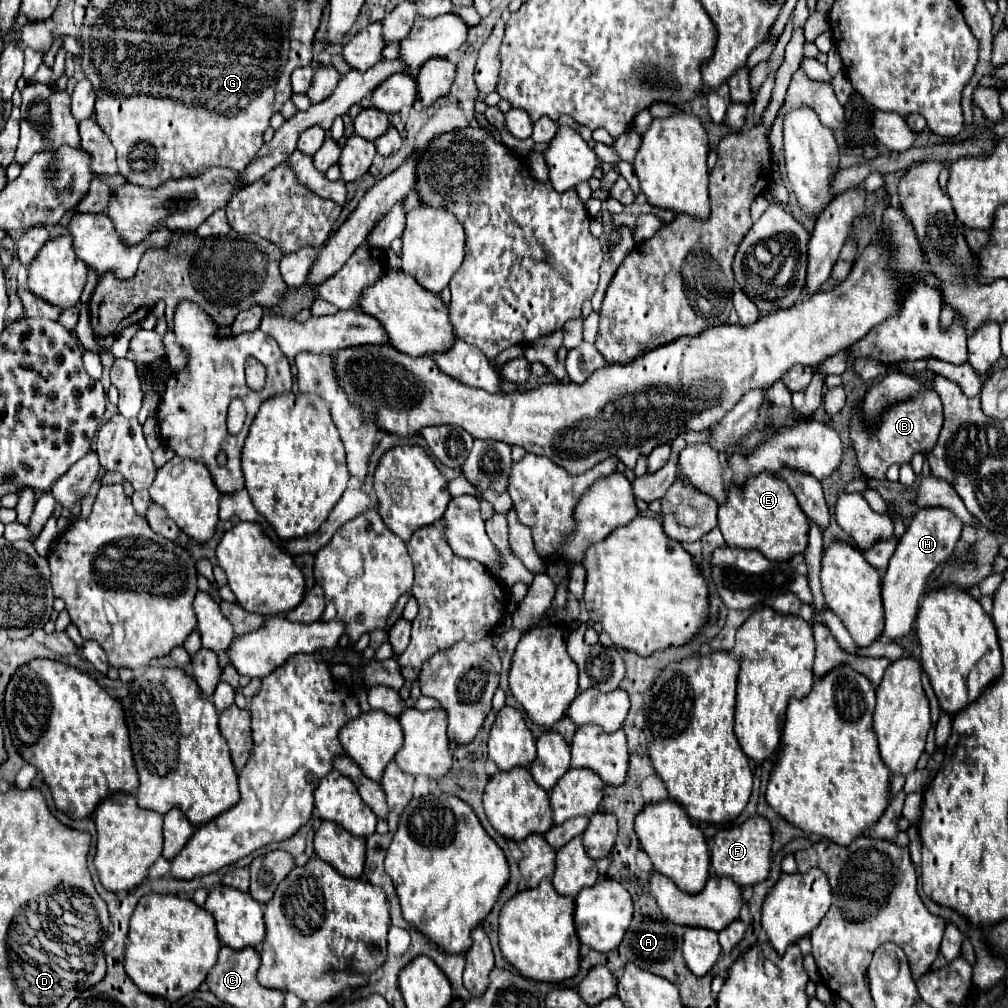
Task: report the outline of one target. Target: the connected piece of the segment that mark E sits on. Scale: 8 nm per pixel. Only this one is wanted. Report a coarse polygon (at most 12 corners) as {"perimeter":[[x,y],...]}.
{"perimeter":[[761,473],[719,507],[727,547],[771,561],[805,551],[809,521]]}

